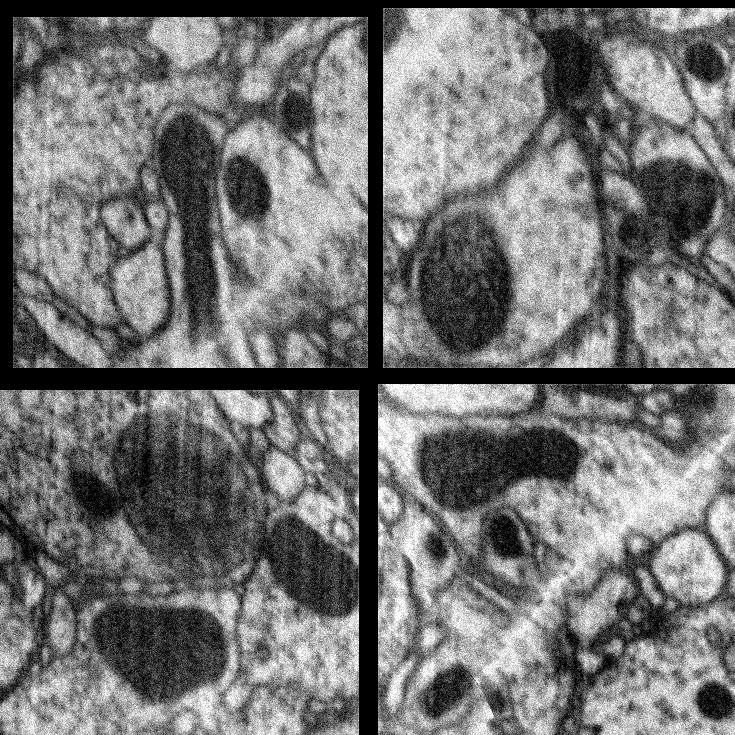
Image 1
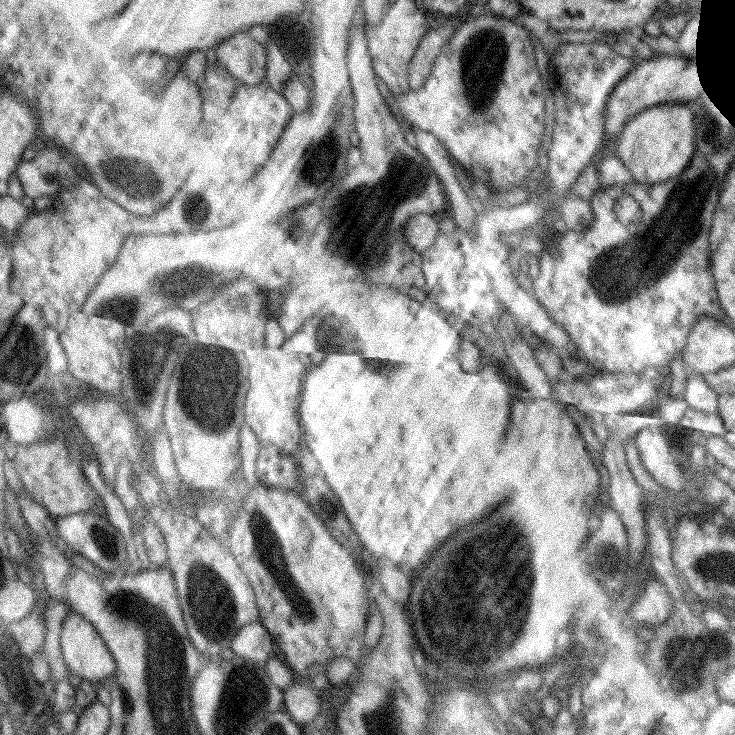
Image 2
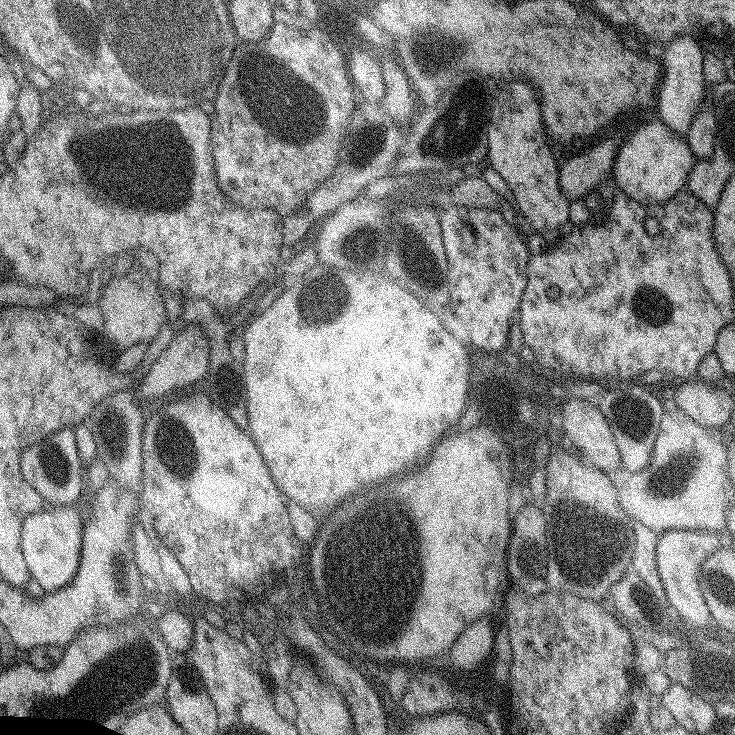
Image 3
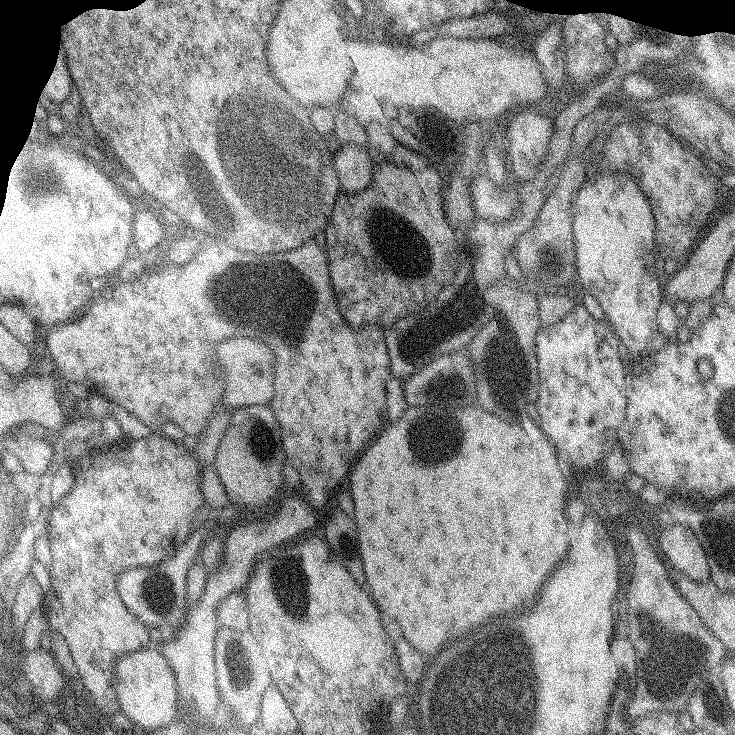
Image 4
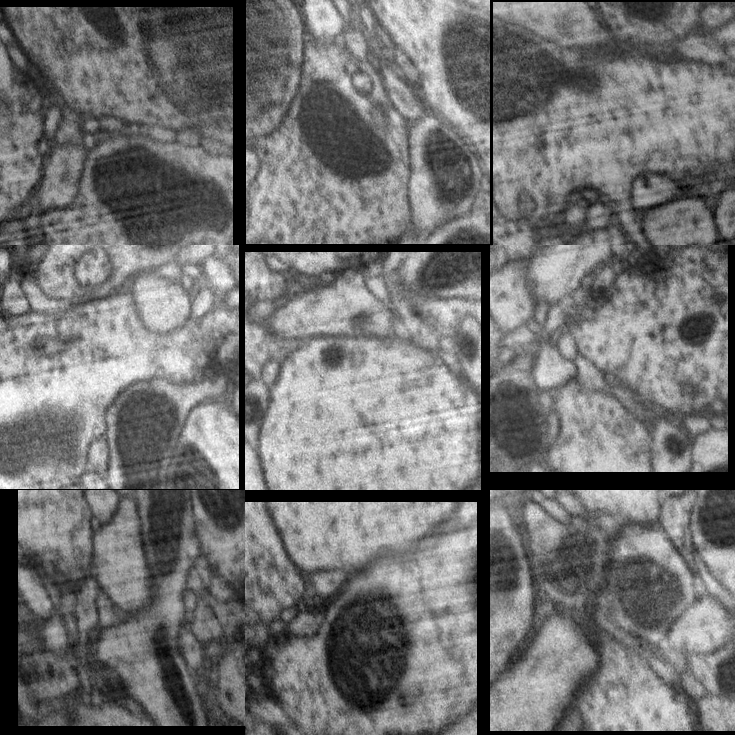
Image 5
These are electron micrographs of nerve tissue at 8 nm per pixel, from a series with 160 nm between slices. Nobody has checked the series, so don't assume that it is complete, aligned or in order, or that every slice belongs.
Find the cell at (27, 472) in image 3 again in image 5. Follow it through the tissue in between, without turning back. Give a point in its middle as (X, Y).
(103, 499)

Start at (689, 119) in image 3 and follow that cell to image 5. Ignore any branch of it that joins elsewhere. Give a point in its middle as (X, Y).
(732, 215)

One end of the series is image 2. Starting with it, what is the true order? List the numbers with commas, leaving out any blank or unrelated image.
2, 4, 3, 1, 5

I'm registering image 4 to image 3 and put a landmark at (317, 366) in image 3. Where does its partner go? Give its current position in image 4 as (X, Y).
(419, 509)

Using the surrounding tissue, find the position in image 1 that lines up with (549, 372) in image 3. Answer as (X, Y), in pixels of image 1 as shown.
(621, 26)

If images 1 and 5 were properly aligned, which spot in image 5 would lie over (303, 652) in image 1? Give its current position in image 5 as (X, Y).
(320, 208)

